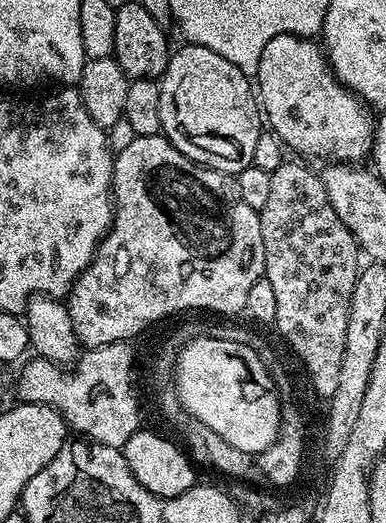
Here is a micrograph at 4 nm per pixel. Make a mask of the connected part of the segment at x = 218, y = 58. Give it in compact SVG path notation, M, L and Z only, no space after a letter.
M182 44L182 49L172 54L165 68L165 73L159 78L161 86L161 94L159 95L159 119L161 120L161 133L169 142L172 143L177 150L183 155L187 155L187 159L194 161L196 165L206 165L208 169L214 169L220 173L236 175L242 173L245 168L253 163L255 155L255 143L259 140L259 135L263 131L263 113L259 108L258 98L255 96L254 86L251 84L250 78L239 67L235 67L235 63L227 63L227 59L223 59L223 55L215 55L215 51L211 51L202 45Z

